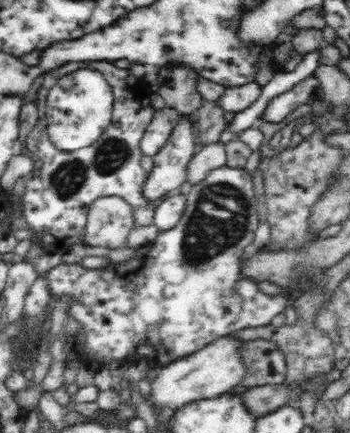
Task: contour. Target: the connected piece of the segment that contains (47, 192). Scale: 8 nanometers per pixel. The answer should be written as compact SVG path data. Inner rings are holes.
M109 61L70 62L46 72L42 75L42 80L42 88L34 103L39 111L39 121L25 141L29 156L42 162L38 176L27 178L23 195L24 218L26 223L34 228L35 238L46 249L64 249L74 243L80 243L89 207L96 199L102 197L119 196L128 202L133 211L136 227L153 224L155 207L150 201L145 200L144 184L147 174L140 165L140 158L143 155L141 139L152 121L152 116L146 116L142 110L149 105L147 97L150 88L146 80L132 76L128 69L115 68ZM80 69L100 72L110 84L114 94L110 126L91 146L76 151L62 151L50 141L47 132L48 92L64 76Z

